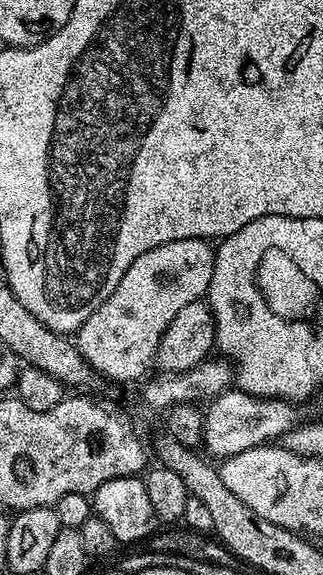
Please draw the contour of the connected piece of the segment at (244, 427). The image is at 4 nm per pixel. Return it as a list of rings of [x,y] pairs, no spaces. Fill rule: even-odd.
[[[229,388],[207,403],[203,449],[208,449],[207,453],[213,459],[223,460],[238,452],[246,452],[246,448],[275,443],[296,429],[301,421],[296,410],[299,409],[287,398],[256,398],[253,394],[247,394],[245,390]]]

